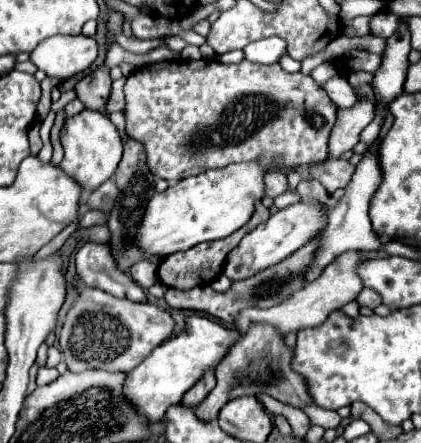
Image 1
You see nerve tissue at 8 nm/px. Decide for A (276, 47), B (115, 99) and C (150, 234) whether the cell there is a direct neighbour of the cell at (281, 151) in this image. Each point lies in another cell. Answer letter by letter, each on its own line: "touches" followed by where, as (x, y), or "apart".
A: touches (260, 63)
B: touches (123, 94)
C: touches (223, 167)

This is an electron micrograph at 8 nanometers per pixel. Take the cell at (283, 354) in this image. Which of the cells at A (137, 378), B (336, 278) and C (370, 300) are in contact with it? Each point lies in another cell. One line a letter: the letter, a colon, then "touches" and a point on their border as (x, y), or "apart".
A: touches (227, 353)
B: touches (266, 323)
C: apart

